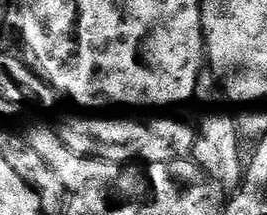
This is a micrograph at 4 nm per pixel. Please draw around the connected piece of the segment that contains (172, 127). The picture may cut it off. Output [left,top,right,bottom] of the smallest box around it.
[57,113,197,165]

